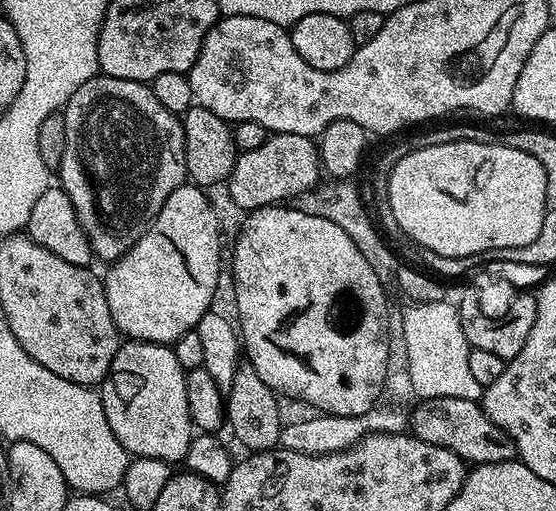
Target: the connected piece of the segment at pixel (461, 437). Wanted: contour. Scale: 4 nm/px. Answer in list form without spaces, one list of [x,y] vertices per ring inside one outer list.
[[[436,397],[423,399],[417,405],[419,407],[415,409],[414,415],[412,411],[409,416],[408,427],[420,441],[452,449],[452,453],[456,453],[470,465],[499,463],[515,458],[513,441],[504,433],[504,429],[500,429],[484,413],[481,402],[460,397]]]

